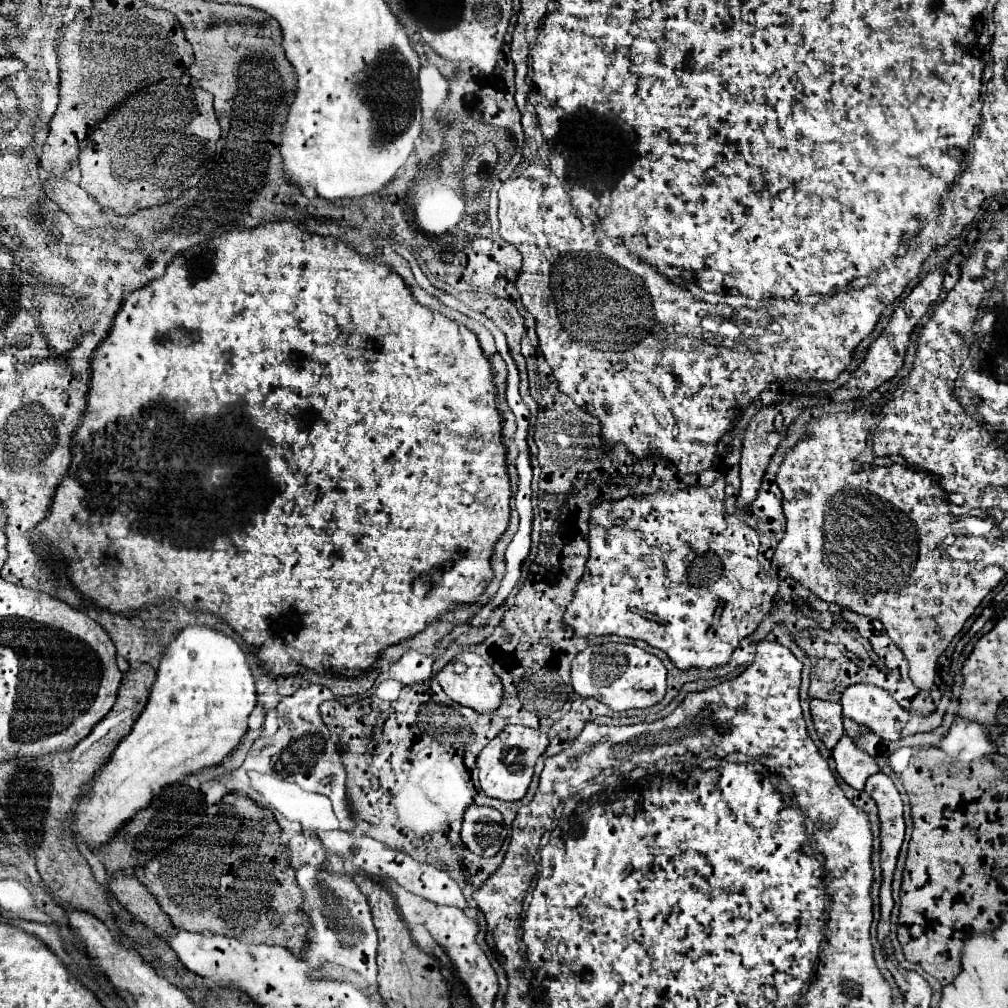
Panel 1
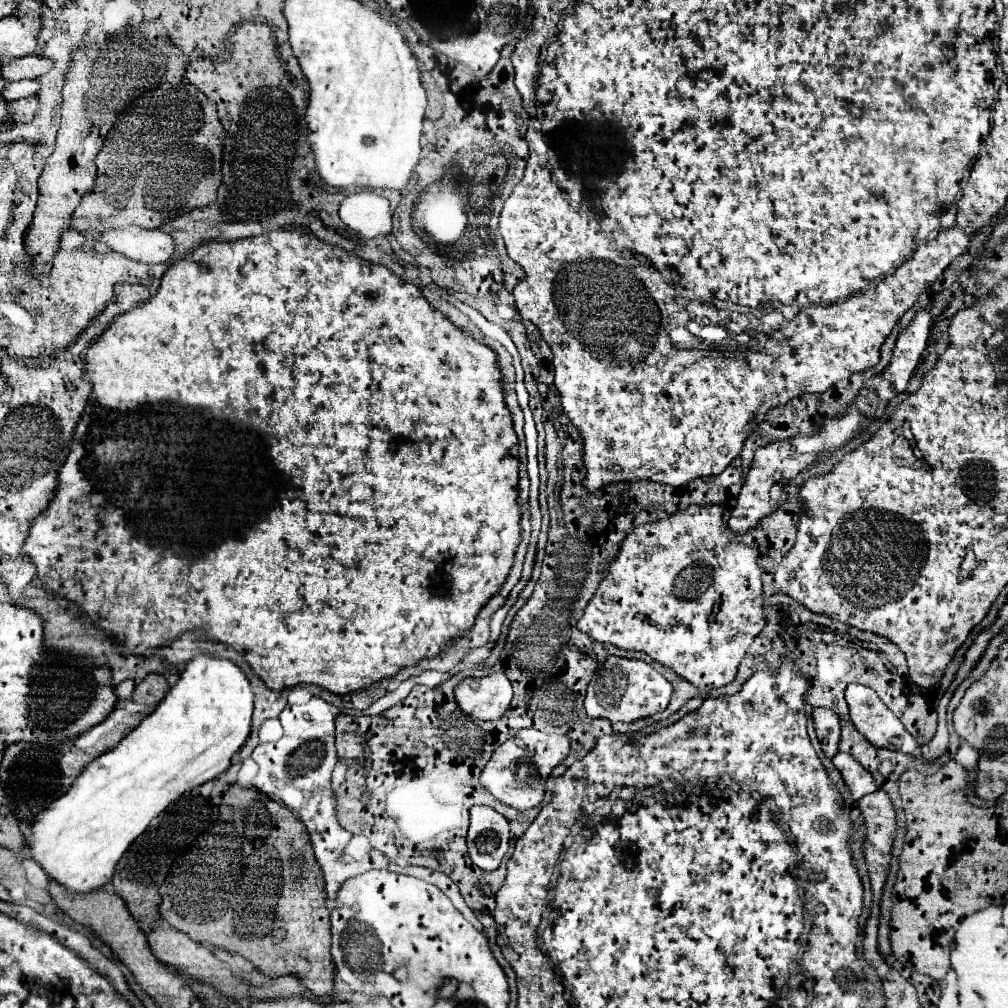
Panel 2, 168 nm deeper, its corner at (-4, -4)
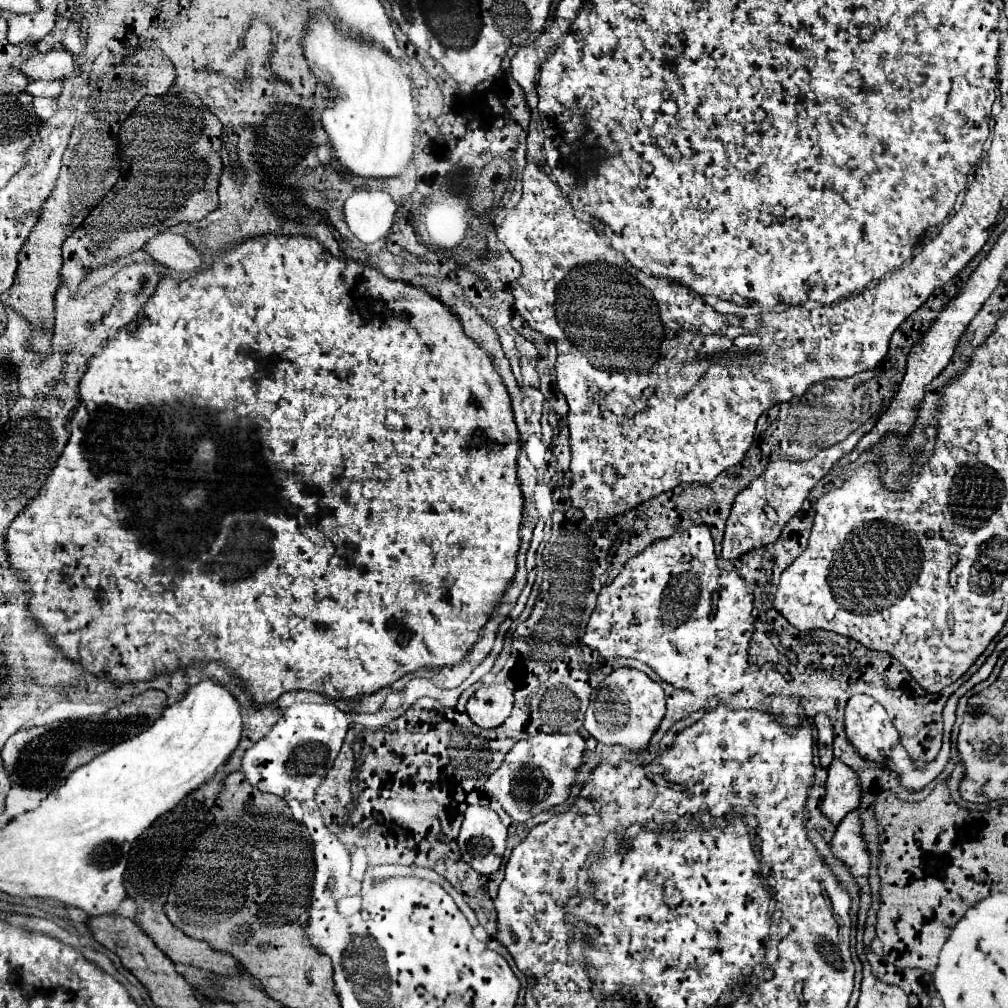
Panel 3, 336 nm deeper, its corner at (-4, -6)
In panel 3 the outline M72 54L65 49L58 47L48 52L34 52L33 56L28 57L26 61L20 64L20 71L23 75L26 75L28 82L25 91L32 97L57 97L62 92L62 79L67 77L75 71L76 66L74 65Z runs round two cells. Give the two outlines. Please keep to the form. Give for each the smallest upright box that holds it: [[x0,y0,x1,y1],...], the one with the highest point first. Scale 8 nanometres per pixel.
[[20,47,75,80],[25,80,62,97]]

